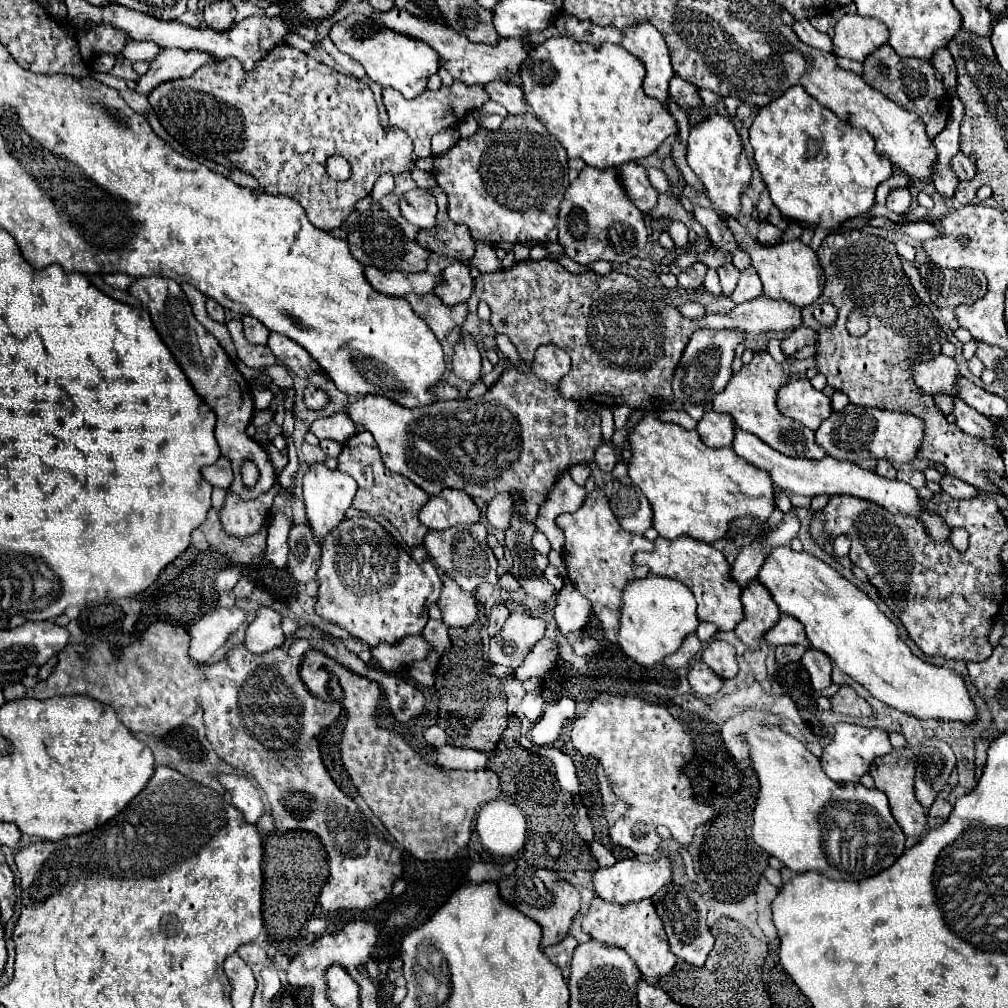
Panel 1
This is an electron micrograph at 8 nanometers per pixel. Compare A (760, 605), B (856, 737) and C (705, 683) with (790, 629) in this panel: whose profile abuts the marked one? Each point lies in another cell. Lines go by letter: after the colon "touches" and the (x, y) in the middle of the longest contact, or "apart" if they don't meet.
A: touches (772, 626)
B: apart
C: apart

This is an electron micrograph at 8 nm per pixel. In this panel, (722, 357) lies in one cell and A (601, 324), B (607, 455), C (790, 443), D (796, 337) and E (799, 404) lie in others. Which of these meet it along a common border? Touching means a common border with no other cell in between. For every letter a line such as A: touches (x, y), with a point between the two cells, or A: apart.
A: touches (685, 349)
B: apart
C: touches (723, 389)
D: apart
E: apart

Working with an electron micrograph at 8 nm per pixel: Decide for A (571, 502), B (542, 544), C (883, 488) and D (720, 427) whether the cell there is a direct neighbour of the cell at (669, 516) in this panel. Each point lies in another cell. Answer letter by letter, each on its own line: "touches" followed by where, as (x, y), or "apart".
A: apart
B: apart
C: touches (755, 466)
D: touches (706, 444)

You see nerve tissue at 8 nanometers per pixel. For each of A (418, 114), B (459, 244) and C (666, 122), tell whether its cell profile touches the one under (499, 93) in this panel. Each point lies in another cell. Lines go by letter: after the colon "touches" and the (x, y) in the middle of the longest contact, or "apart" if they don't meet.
A: touches (487, 92)
B: apart
C: touches (523, 95)

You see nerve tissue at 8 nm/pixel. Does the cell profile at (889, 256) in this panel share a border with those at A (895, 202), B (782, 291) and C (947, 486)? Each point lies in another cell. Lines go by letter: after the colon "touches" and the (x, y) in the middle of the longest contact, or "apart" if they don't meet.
A: apart
B: touches (823, 283)
C: touches (964, 481)

